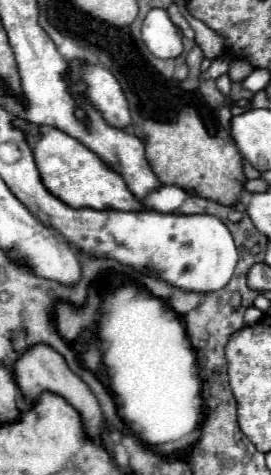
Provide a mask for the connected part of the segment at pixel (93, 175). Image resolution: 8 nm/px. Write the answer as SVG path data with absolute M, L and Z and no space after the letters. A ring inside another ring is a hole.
M49 126L35 138L33 156L47 190L73 208L145 210L143 202L129 192L123 178L111 166L107 166L95 152L59 128Z

